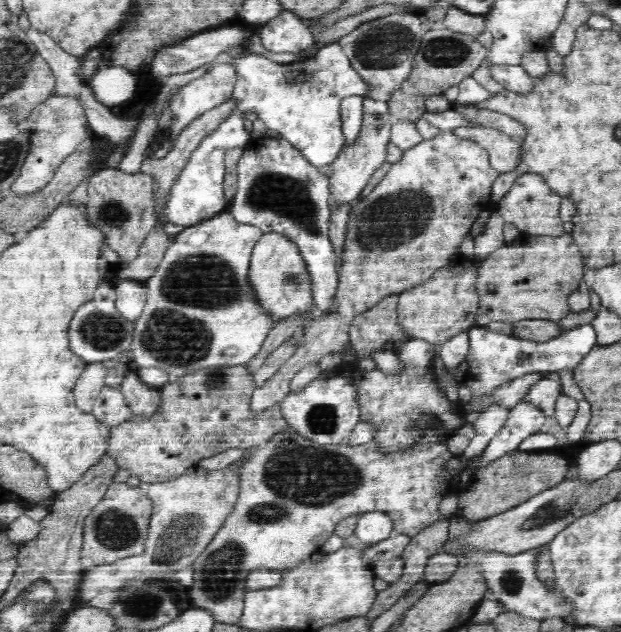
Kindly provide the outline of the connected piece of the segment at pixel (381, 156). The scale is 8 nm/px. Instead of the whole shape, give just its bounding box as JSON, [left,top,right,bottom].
[326,98,394,206]

